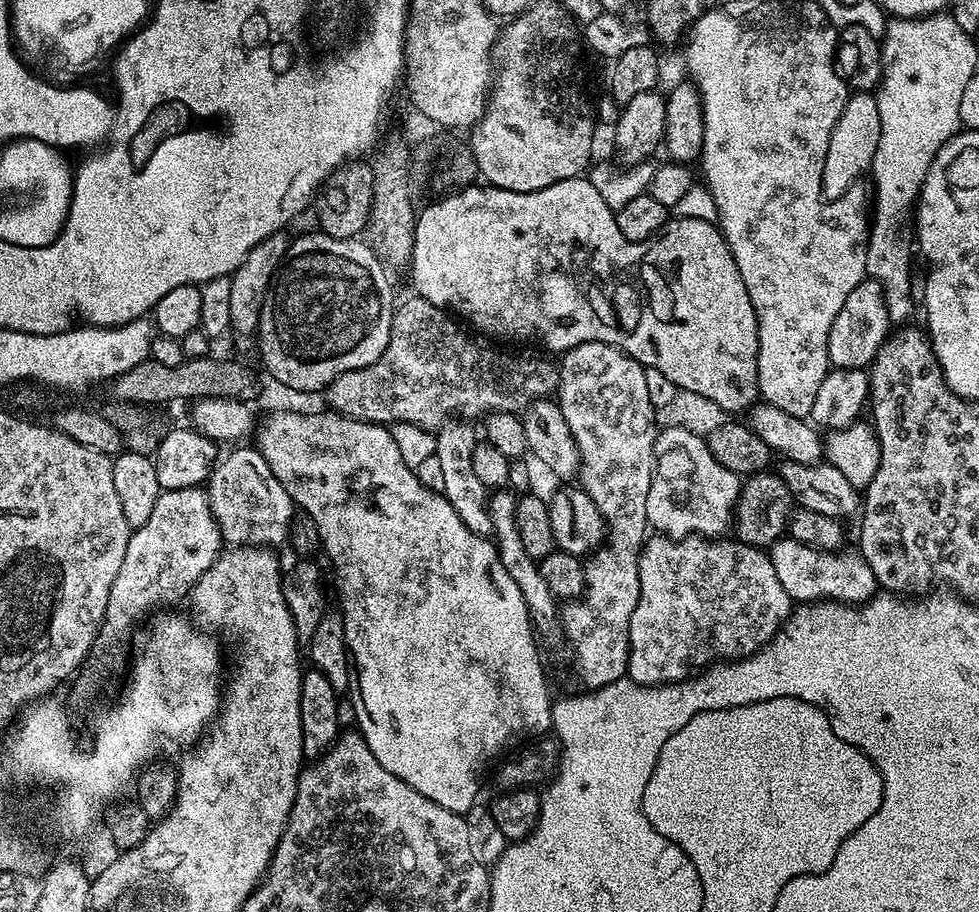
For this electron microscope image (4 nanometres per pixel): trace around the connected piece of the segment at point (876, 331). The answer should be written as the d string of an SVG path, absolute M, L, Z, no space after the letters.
M866 278L846 298L842 310L830 326L828 339L828 362L832 368L867 369L878 354L881 344L890 335L890 321L884 297L884 287L879 280Z

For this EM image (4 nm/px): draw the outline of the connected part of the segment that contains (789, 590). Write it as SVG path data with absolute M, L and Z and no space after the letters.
M781 538L772 545L770 555L772 557L772 565L774 566L774 574L778 575L778 582L782 583L786 594L790 594L794 602L813 603L834 601L835 603L863 604L865 601L873 599L877 595L879 584L874 578L873 570L861 558L859 551L846 551L819 550L791 538Z

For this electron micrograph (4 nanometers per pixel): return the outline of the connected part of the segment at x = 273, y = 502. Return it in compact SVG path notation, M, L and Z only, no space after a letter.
M236 446L228 457L221 459L212 470L212 475L206 481L208 505L220 527L221 537L232 546L277 546L284 544L288 538L289 524L292 523L294 505L290 494L274 478L270 466L266 466L266 458L255 447Z

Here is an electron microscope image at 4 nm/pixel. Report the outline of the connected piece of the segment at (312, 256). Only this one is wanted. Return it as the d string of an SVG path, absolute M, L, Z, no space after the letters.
M319 230L308 232L305 236L298 237L297 240L295 237L288 245L288 252L284 255L284 262L280 271L272 279L271 291L274 294L268 295L260 315L258 348L260 344L260 352L264 355L264 364L268 367L269 374L284 388L293 388L296 392L316 392L319 388L320 391L327 389L328 385L335 382L343 372L356 372L360 368L369 368L371 364L378 362L378 358L382 358L382 354L390 342L392 314L394 311L392 284L388 281L387 274L389 275L385 265L381 264L380 259L376 257L376 253L363 239L339 240L338 238L330 238Z

